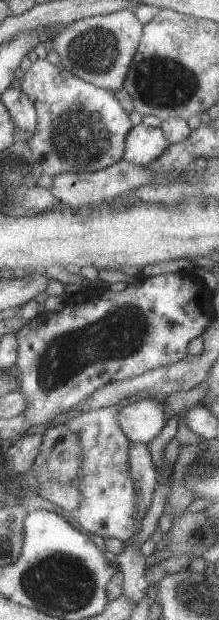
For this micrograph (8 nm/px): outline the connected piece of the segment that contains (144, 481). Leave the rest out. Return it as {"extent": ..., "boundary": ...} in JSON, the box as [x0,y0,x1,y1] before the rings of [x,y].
{"extent":[131,442,160,532],"boundary":[[[142,442],[133,443],[131,462],[134,479],[137,481],[138,488],[141,489],[141,509],[143,514],[139,523],[140,532],[145,513],[154,502],[154,494],[156,494],[156,486],[158,486],[160,474],[158,474],[148,444]]]}

